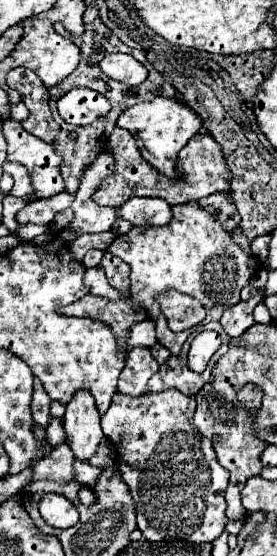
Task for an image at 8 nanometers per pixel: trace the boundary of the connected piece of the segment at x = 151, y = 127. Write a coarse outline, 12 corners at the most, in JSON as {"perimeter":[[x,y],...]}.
{"perimeter":[[166,97],[122,111],[118,127],[172,179],[178,153],[200,131],[190,107]]}

